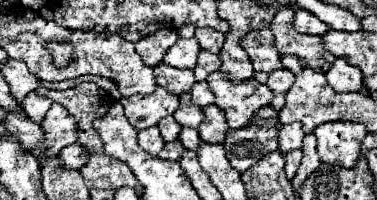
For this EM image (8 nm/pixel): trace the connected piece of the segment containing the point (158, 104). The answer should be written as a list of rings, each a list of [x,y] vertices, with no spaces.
[[[157,88],[149,96],[127,96],[119,100],[125,108],[125,116],[137,130],[145,130],[157,126],[159,120],[173,114],[179,108],[179,98],[167,92],[165,88]]]

